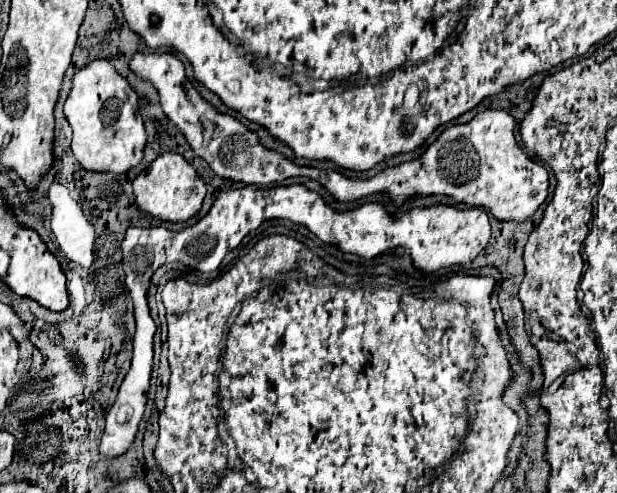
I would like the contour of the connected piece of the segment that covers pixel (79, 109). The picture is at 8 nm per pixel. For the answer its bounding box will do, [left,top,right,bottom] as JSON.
[64,60,146,174]

